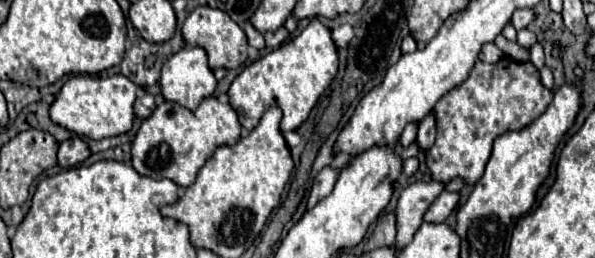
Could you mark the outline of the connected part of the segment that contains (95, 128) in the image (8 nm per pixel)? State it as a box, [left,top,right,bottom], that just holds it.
[49,75,137,139]

